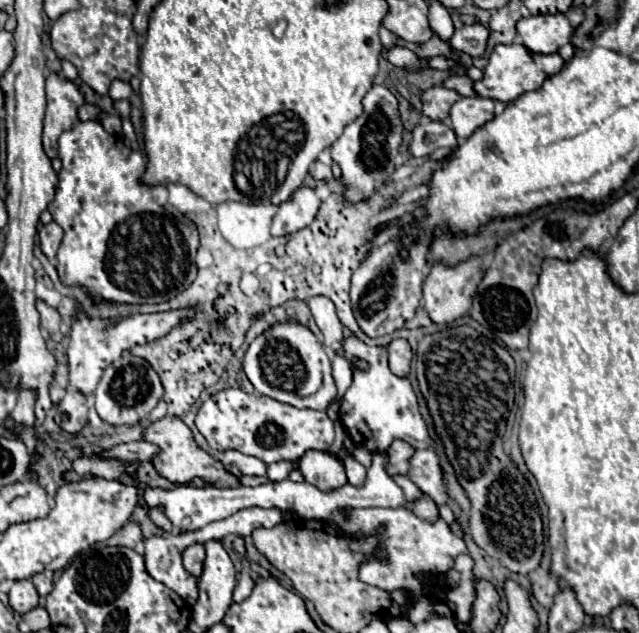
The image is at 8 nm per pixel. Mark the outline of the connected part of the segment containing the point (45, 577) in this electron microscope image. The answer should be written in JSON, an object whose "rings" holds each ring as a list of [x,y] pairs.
{"rings":[[[40,572],[40,574],[32,576],[32,582],[34,582],[34,586],[36,586],[38,594],[40,594],[40,604],[44,606],[46,604],[46,596],[52,590],[52,574],[50,572]]]}

